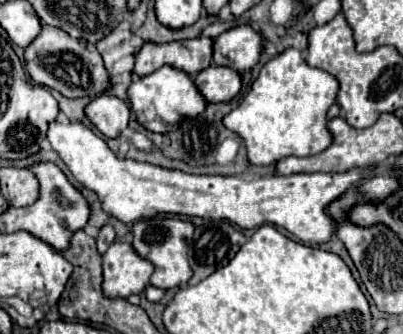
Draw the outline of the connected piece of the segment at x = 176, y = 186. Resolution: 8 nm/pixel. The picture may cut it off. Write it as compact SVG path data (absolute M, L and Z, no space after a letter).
M81 121L49 123L47 139L67 163L75 179L95 191L103 209L123 223L155 217L159 213L197 215L213 221L227 219L241 229L257 229L269 223L287 229L303 243L325 243L335 229L325 207L349 187L359 185L365 177L361 169L351 169L347 173L265 175L257 179L243 179L239 175L191 175L133 159L119 159L107 143Z

